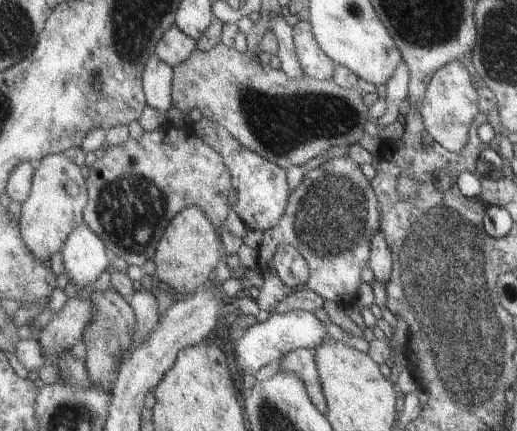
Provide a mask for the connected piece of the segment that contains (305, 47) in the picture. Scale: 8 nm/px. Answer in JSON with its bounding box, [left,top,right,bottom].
[292,20,337,80]

